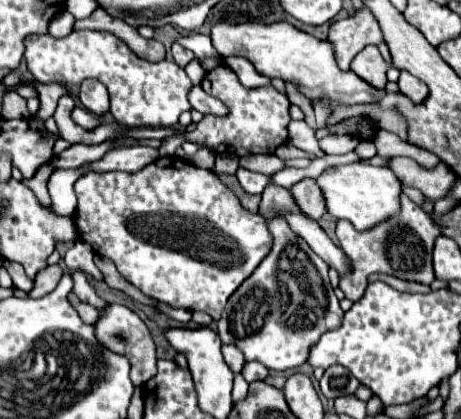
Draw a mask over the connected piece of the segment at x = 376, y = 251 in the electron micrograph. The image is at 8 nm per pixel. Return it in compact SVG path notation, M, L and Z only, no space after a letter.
M402 195L402 211L400 215L368 229L368 231L356 231L352 223L338 221L336 237L340 241L342 251L352 261L352 273L340 279L340 289L350 301L358 301L366 289L366 277L372 273L388 273L398 279L416 281L430 285L434 281L432 271L432 247L434 239L440 235L440 227L432 223L432 219L406 195Z

